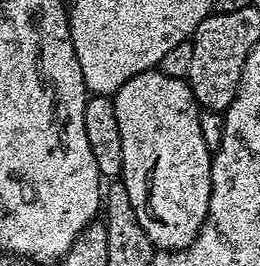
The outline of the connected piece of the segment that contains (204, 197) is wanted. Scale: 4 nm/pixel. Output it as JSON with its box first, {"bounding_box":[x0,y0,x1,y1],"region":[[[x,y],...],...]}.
{"bounding_box":[114,70,212,250],"region":[[[147,70],[122,84],[114,95],[114,112],[116,113],[118,132],[121,133],[122,142],[122,181],[126,193],[130,195],[130,204],[134,204],[134,212],[138,216],[138,224],[142,224],[142,232],[151,240],[156,250],[185,250],[190,243],[198,236],[202,224],[208,215],[210,208],[210,188],[212,187],[212,155],[206,140],[202,140],[202,124],[200,123],[200,107],[196,102],[194,92],[188,87],[187,81],[183,78],[166,76],[161,70]]]}

